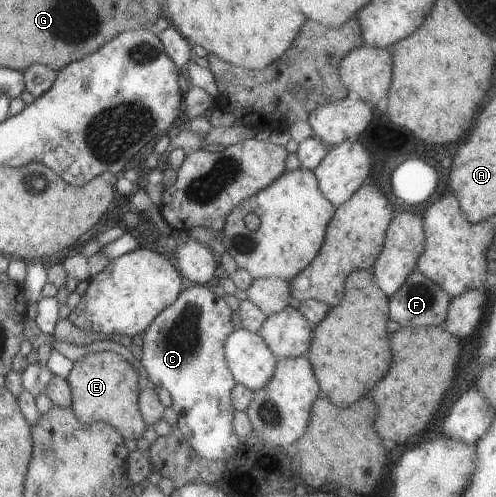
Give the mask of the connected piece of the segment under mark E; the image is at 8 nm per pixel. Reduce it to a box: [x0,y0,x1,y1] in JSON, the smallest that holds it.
[67,351,147,440]

